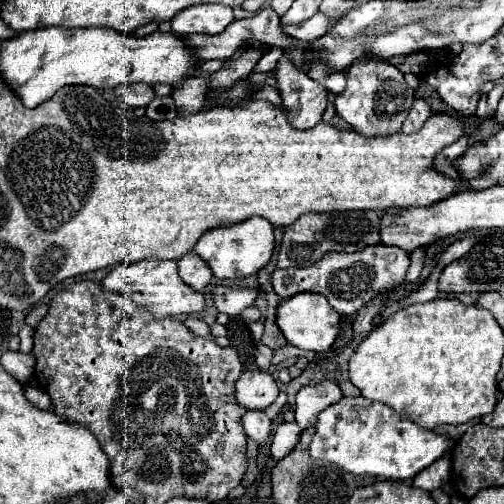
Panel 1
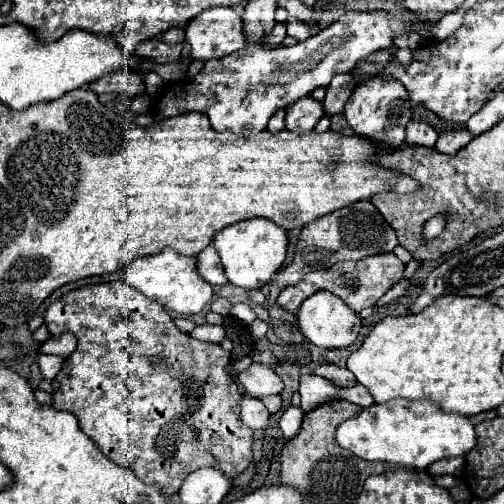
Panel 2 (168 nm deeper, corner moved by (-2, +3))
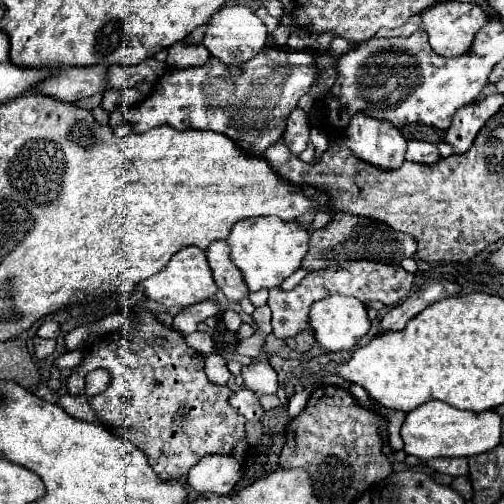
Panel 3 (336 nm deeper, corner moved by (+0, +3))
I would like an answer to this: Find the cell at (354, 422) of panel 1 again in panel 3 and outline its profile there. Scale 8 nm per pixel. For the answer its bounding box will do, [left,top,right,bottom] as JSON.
[401,401,501,459]

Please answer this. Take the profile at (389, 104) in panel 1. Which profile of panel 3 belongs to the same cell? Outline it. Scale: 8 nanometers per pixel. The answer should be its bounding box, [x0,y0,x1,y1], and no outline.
[345,115,407,169]

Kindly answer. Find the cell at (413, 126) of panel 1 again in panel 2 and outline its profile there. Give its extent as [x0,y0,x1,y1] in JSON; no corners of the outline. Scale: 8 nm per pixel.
[405,121,437,147]

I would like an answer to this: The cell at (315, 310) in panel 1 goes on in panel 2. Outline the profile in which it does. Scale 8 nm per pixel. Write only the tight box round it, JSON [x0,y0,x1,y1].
[295,291,361,349]

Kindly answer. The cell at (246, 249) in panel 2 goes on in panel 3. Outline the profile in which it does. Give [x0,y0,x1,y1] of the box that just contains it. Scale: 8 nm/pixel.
[227,217,309,291]

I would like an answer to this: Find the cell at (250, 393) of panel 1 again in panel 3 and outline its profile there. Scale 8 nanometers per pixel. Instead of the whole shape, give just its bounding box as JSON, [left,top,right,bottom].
[241,361,279,395]

